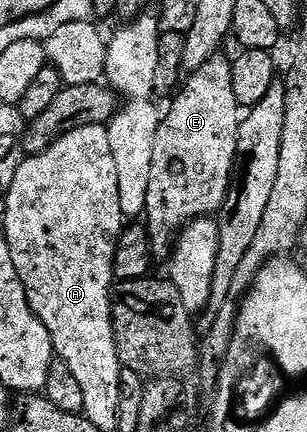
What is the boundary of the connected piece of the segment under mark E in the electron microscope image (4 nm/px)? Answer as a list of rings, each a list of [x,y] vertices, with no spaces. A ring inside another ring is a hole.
[[[222,52],[216,53],[207,62],[200,64],[198,70],[189,71],[188,77],[181,83],[180,89],[173,95],[172,101],[174,103],[171,104],[170,111],[167,114],[165,111],[161,115],[158,127],[156,128],[156,140],[152,144],[152,176],[148,180],[148,200],[146,201],[144,225],[146,231],[150,234],[150,243],[152,244],[154,257],[158,260],[169,259],[172,247],[176,241],[176,235],[181,231],[182,227],[187,226],[187,224],[196,218],[217,215],[226,199],[226,193],[230,187],[230,179],[234,177],[234,161],[238,155],[238,129],[242,123],[242,118],[240,117],[240,107],[236,100],[236,92],[232,88],[232,68],[234,64],[229,57],[226,59],[224,55],[225,53]]]

